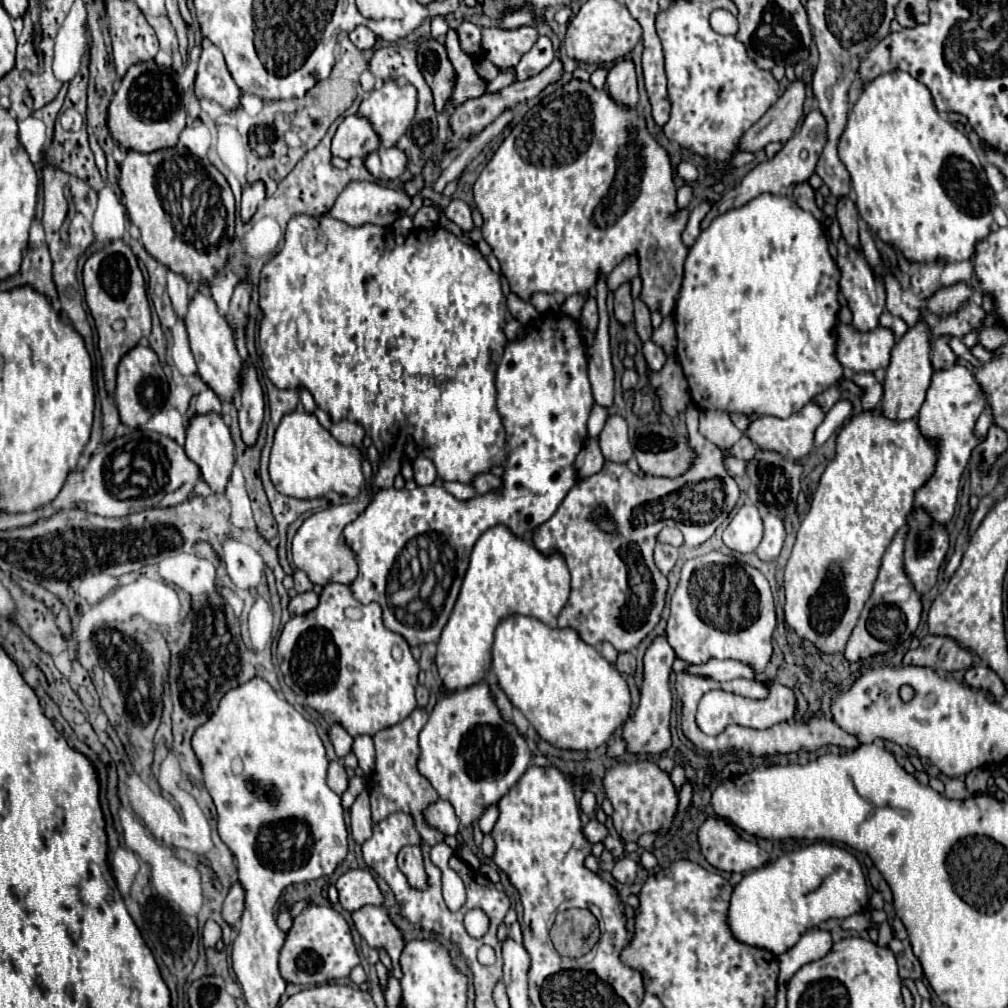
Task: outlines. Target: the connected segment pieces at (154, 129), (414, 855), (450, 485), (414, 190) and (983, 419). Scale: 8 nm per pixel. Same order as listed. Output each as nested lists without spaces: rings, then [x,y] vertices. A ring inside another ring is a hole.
[[[149,60],[145,64],[135,64],[123,76],[121,86],[109,104],[107,126],[111,138],[121,148],[149,154],[155,150],[173,148],[179,140],[181,130],[185,128],[185,118],[187,112],[171,72],[159,68],[153,60]]]
[[[405,846],[397,855],[398,868],[409,878],[409,884],[415,888],[427,886],[427,874],[423,870],[423,852],[421,846]]]
[[[443,482],[443,488],[445,488],[449,494],[453,494],[455,498],[459,498],[459,500],[469,500],[469,498],[475,496],[471,484],[461,484],[461,482]]]
[[[415,174],[415,176],[409,178],[401,188],[403,188],[403,192],[405,192],[409,198],[413,198],[413,196],[417,196],[417,194],[421,192],[423,186],[425,186],[425,178],[423,178],[423,174]]]
[[[987,406],[987,408],[981,412],[981,416],[977,418],[977,422],[975,422],[975,426],[973,426],[973,434],[975,434],[977,438],[983,438],[983,436],[987,436],[989,426],[991,426],[991,412],[989,412],[989,406]]]

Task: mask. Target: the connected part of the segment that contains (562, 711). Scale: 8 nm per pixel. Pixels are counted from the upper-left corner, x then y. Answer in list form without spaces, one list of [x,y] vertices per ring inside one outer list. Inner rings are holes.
[[[509,616],[501,620],[493,642],[493,672],[511,704],[523,712],[543,740],[565,750],[595,750],[603,746],[631,716],[631,694],[623,676],[597,648],[585,644],[571,628],[549,628],[537,618]]]

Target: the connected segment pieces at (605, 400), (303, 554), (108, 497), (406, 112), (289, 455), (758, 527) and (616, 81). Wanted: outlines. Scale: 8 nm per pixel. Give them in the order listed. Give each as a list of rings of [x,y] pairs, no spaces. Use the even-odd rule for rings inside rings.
[[[599,274],[595,282],[595,290],[597,290],[597,306],[599,306],[599,328],[587,352],[589,380],[591,380],[595,402],[609,408],[613,404],[613,364],[611,364],[611,350],[609,350],[609,314],[605,304],[609,290],[603,274]]]
[[[361,492],[353,502],[349,504],[339,504],[325,508],[321,512],[311,514],[295,532],[293,542],[291,542],[291,554],[293,554],[293,564],[303,570],[313,584],[327,584],[327,582],[339,582],[339,584],[349,584],[353,576],[357,576],[357,562],[353,552],[345,548],[345,540],[341,540],[341,532],[349,520],[355,520],[369,504],[371,492]]]
[[[139,428],[127,430],[127,434],[117,434],[109,444],[101,446],[81,470],[69,474],[63,490],[53,500],[57,510],[79,506],[87,512],[99,516],[127,516],[129,512],[141,512],[145,508],[165,508],[187,500],[195,492],[195,484],[201,480],[199,468],[185,456],[185,450],[171,438],[157,432],[141,432]]]
[[[385,82],[381,90],[373,90],[363,98],[357,116],[373,124],[383,148],[391,148],[409,128],[415,116],[415,104],[417,90],[411,84],[399,88],[395,82]]]
[[[295,410],[281,420],[271,448],[269,474],[275,488],[293,498],[317,498],[329,490],[355,498],[363,486],[361,452],[337,442],[329,436],[329,430],[319,424],[315,414],[303,410]]]
[[[745,504],[733,516],[733,520],[723,532],[723,542],[739,554],[753,552],[759,546],[761,538],[763,538],[763,522],[759,510],[753,504]]]
[[[621,60],[609,70],[607,90],[617,104],[625,108],[637,106],[637,76],[635,64],[631,60]]]

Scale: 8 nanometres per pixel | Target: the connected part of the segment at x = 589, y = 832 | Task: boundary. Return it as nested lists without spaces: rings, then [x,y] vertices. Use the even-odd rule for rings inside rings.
[[[589,820],[587,822],[587,826],[583,828],[583,832],[585,832],[585,838],[591,842],[591,844],[595,844],[595,842],[603,842],[605,838],[607,838],[607,828],[605,828],[605,824],[601,824],[601,822],[597,822],[597,820]]]

